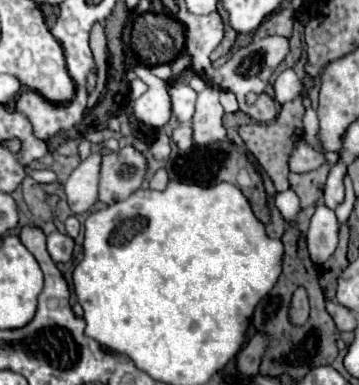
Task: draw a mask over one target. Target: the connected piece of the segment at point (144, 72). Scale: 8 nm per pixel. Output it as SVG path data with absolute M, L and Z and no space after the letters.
M126 55L126 63L134 67L134 73L148 85L148 91L134 101L134 115L150 127L164 127L172 119L168 83L150 73L150 69L138 63L132 55Z

